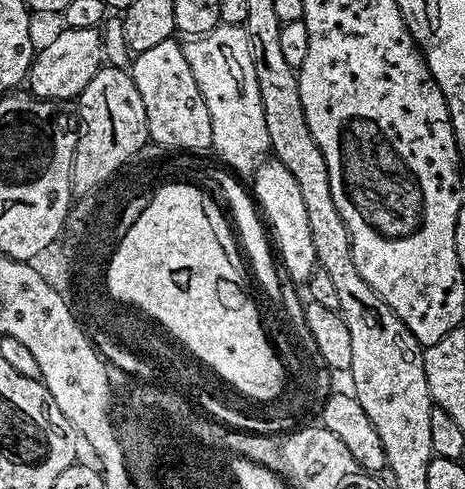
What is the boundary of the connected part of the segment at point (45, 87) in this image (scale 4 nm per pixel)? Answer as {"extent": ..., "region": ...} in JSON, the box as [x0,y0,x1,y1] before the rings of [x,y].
{"extent":[26,28,104,103],"region":[[[66,28],[51,45],[35,51],[32,67],[28,69],[26,86],[34,98],[67,103],[68,98],[79,99],[80,93],[86,84],[90,84],[90,80],[94,80],[103,62],[104,40],[99,29]]]}

